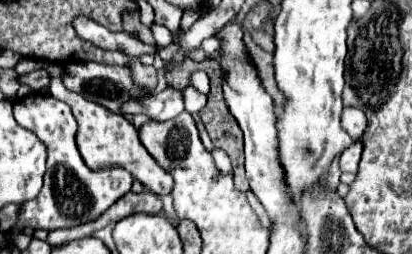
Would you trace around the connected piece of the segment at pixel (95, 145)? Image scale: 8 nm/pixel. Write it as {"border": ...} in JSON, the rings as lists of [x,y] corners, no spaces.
{"border":[[[51,64],[49,68],[45,68],[47,74],[51,76],[51,84],[49,84],[49,90],[51,90],[51,96],[57,98],[57,100],[63,100],[65,104],[71,106],[71,112],[79,124],[77,128],[77,148],[81,152],[81,158],[83,162],[91,168],[91,170],[101,170],[101,168],[113,168],[113,166],[119,166],[119,168],[125,168],[135,180],[139,180],[145,188],[149,188],[151,192],[155,192],[157,196],[165,196],[165,194],[171,194],[173,190],[173,178],[167,170],[163,170],[155,158],[151,158],[151,154],[147,154],[145,146],[139,142],[139,136],[137,136],[137,128],[127,122],[121,114],[115,114],[95,102],[89,102],[85,100],[83,96],[79,94],[71,94],[65,86],[61,86],[61,82],[57,80],[57,66]]]}

